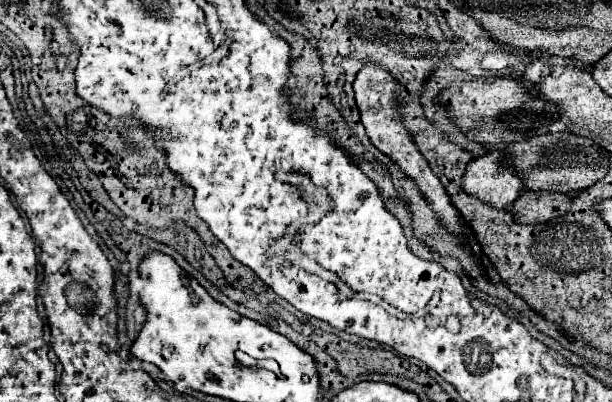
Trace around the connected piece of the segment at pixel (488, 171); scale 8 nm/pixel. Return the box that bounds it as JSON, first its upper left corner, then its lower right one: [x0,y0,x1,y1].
[462,150,522,210]

